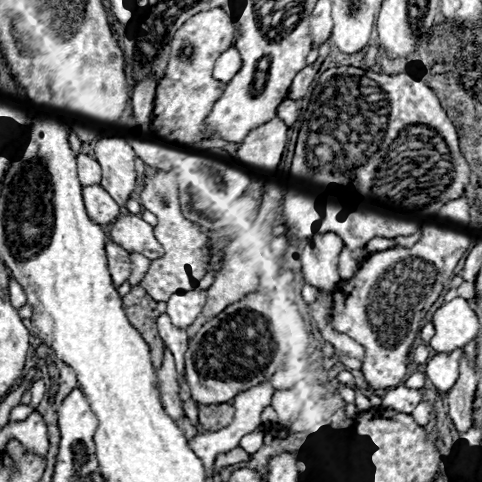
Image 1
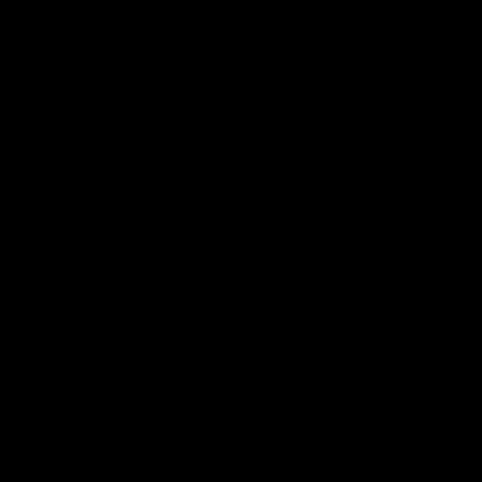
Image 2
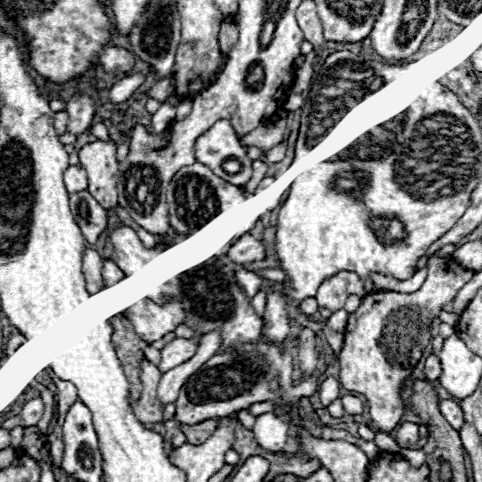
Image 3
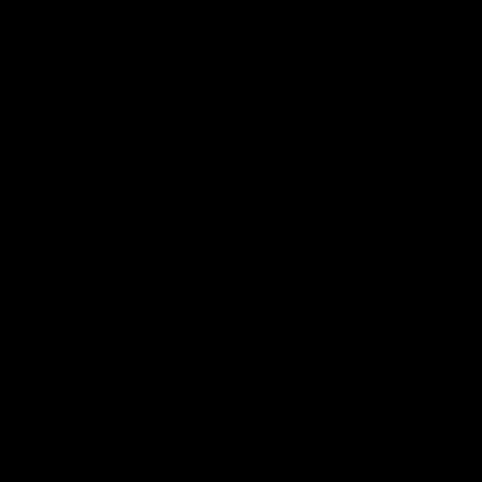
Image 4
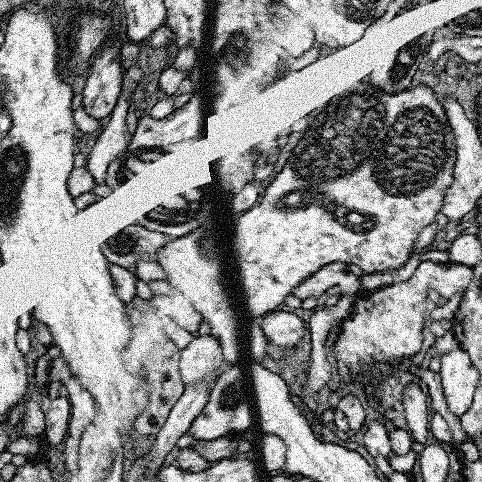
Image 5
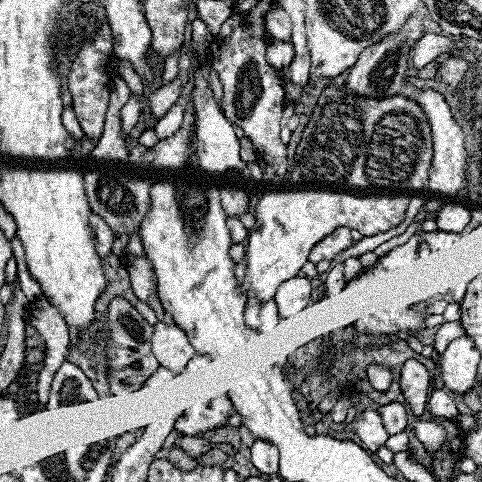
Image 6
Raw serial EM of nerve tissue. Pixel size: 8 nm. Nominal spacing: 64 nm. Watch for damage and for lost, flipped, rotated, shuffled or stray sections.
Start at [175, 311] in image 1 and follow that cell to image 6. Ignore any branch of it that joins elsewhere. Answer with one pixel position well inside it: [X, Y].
[172, 348]

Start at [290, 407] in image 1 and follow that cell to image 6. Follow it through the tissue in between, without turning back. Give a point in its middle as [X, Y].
[265, 458]

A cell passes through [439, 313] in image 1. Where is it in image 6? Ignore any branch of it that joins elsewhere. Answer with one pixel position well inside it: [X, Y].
[459, 364]

